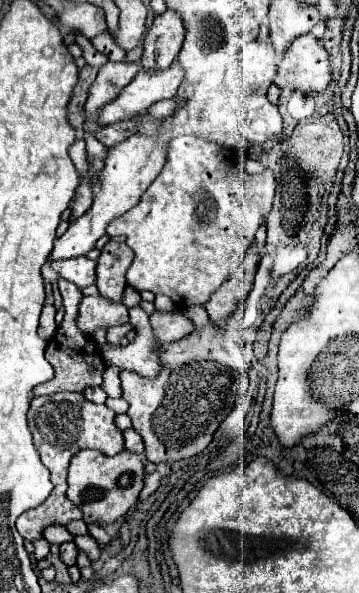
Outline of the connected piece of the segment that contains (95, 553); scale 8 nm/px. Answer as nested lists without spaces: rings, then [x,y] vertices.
[[[90,534],[75,536],[73,542],[79,550],[86,553],[92,563],[99,559],[101,549]]]

